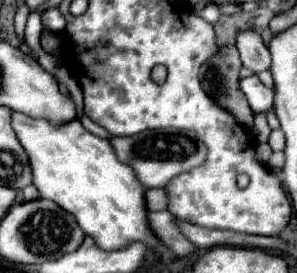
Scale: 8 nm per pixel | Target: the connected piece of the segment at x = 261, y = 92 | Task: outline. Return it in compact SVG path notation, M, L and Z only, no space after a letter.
M257 76L243 78L241 80L241 90L247 96L249 106L251 106L251 110L255 114L257 112L269 112L273 108L273 96L275 96L275 92L271 88L263 86Z

